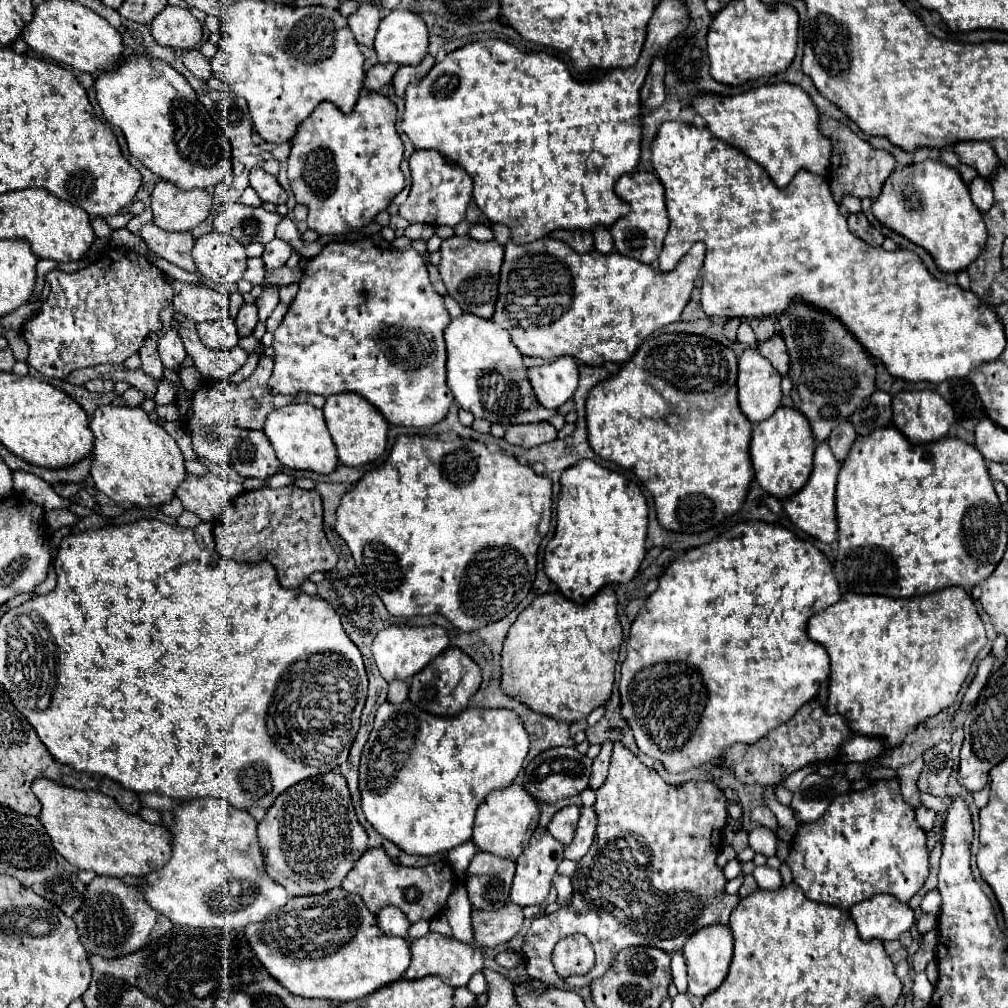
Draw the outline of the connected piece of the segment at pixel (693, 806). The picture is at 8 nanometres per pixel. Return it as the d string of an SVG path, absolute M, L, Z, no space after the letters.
M615 742L609 776L597 790L597 802L593 808L597 812L597 834L587 856L579 860L577 874L571 876L573 898L569 906L559 906L557 912L535 918L523 942L521 954L525 956L527 974L545 984L567 982L557 976L551 952L555 944L569 934L587 934L597 956L595 966L587 974L573 976L573 986L581 988L603 976L619 950L629 946L655 946L665 952L681 950L695 930L711 924L727 924L731 910L739 904L737 894L725 892L727 880L723 868L715 862L721 848L721 830L727 822L727 798L713 782L691 780L679 788L669 786L621 742Z

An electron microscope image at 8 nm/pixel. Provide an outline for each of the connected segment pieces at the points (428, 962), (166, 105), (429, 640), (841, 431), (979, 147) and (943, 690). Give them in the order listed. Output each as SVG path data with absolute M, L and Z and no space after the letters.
M429 932L423 938L417 938L411 942L411 964L405 972L407 980L419 980L425 976L441 976L445 982L451 986L467 986L469 978L483 970L483 954L477 946L471 944L461 944L457 940L449 940L441 934Z
M133 56L111 72L97 74L95 90L107 122L121 128L129 152L161 180L169 180L181 190L211 190L223 180L231 182L229 138L211 122L189 82L169 64L149 56Z
M389 626L383 628L371 644L375 664L387 682L391 680L409 682L409 678L413 678L419 670L423 670L445 648L449 648L449 638L441 626L421 626L421 628Z
M849 420L841 422L841 424L833 430L833 434L829 436L827 444L829 444L829 448L833 450L833 454L835 454L835 458L837 458L839 462L843 462L843 460L847 458L851 446L853 446L853 442L855 442L855 438L857 438L857 432L853 430L853 424L851 424Z
M961 142L961 144L955 144L953 150L959 156L959 160L967 166L973 166L979 172L979 176L991 178L995 170L1001 166L989 142Z
M951 586L933 594L913 598L865 596L847 592L841 600L821 614L809 618L807 636L825 646L831 658L827 714L841 714L855 734L883 738L887 748L897 748L907 732L927 718L937 716L957 700L957 692L965 682L977 652L985 646L985 626L977 614L973 598L967 590Z

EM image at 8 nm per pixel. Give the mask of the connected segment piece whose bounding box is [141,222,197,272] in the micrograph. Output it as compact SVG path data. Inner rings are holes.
M147 222L141 228L141 238L145 240L145 244L155 256L165 258L187 272L197 270L191 258L191 248L195 244L191 232L167 232L167 230L161 230L155 222Z

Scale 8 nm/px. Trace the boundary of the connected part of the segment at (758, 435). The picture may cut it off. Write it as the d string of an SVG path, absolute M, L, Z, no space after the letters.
M781 406L771 418L755 424L751 440L751 462L761 488L775 498L787 498L797 494L809 480L809 474L813 470L815 444L817 442L813 438L813 432L809 430L809 422L795 408Z

